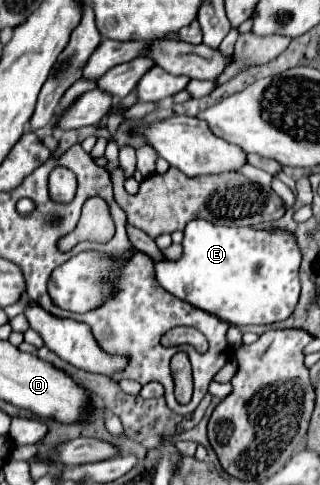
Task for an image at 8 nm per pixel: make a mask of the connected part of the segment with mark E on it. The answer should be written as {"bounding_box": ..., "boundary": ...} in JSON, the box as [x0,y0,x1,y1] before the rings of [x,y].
{"bounding_box":[155,220,301,324],"boundary":[[[191,220],[187,226],[185,226],[185,238],[183,238],[183,256],[173,262],[173,260],[163,260],[163,262],[155,262],[155,272],[157,272],[157,280],[159,284],[175,294],[177,298],[185,300],[185,302],[191,302],[191,306],[195,308],[201,308],[225,322],[231,322],[231,324],[271,324],[271,322],[277,322],[277,320],[285,320],[291,316],[297,300],[299,300],[299,289],[301,289],[299,279],[299,267],[301,264],[301,254],[299,254],[299,246],[295,242],[295,236],[291,232],[265,232],[265,230],[255,230],[255,228],[227,228],[227,226],[215,226],[207,220]]]}

